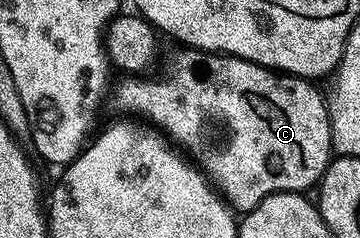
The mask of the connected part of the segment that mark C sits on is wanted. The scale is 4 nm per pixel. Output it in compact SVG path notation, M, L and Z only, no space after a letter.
M180 49L180 52L172 59L168 72L161 79L144 79L148 77L124 77L120 84L115 84L116 103L124 111L132 115L145 115L153 128L159 129L177 148L183 149L194 160L197 167L204 172L213 187L223 195L229 207L237 213L247 213L257 207L266 197L270 197L276 191L307 192L307 187L315 188L324 171L334 158L332 150L332 121L330 107L320 96L320 91L315 82L301 79L298 75L289 75L279 71L273 71L271 67L263 67L257 63L251 63L245 59L239 59L237 55L226 55L215 51L198 51L195 49Z

